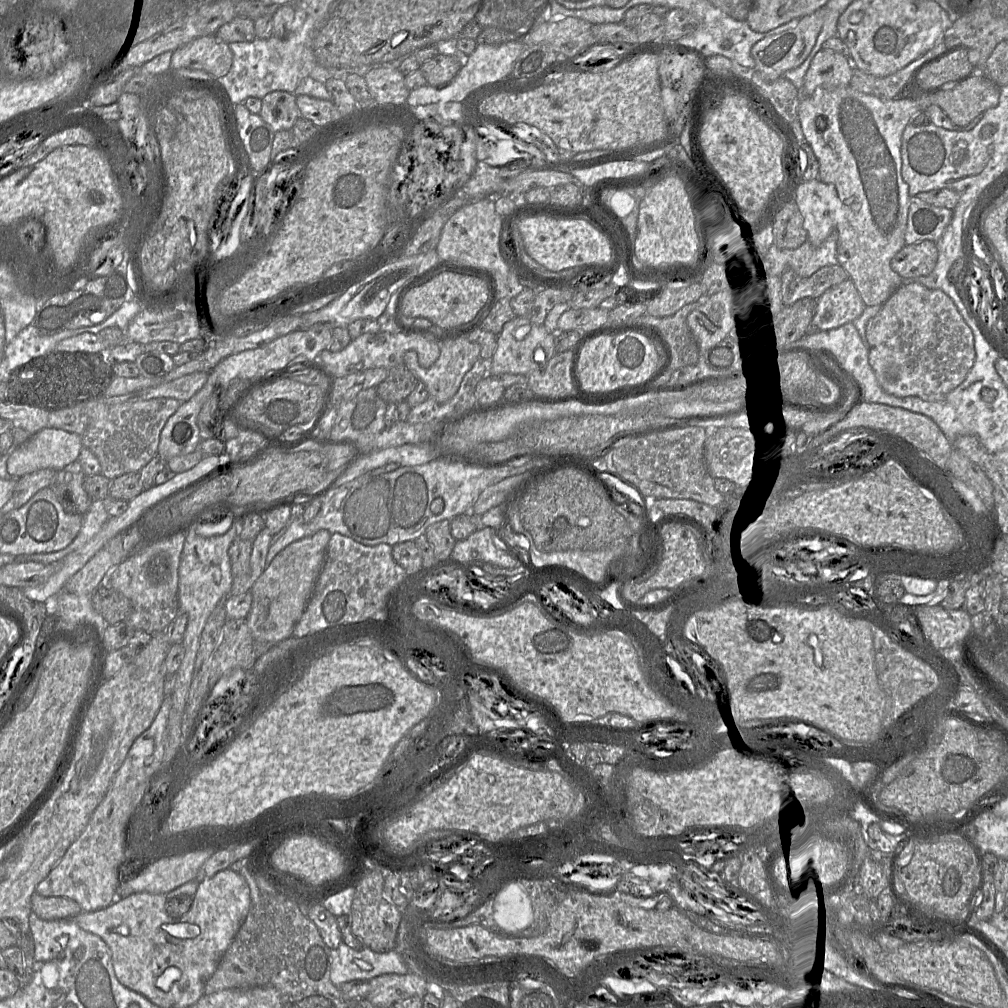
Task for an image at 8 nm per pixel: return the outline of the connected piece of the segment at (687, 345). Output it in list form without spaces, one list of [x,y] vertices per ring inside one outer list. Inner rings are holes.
[[[702,300],[684,305],[670,316],[655,317],[648,313],[636,321],[655,326],[667,341],[671,351],[671,369],[679,369],[686,365],[696,364],[700,357],[700,348],[687,324],[687,317],[696,309]]]

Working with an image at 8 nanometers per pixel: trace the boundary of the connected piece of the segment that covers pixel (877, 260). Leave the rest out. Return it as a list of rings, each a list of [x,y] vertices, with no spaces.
[[[980,71],[951,90],[916,99],[896,97],[882,99],[864,94],[850,86],[834,90],[817,88],[813,95],[802,96],[798,108],[798,119],[804,136],[819,162],[818,179],[832,184],[841,201],[836,227],[836,257],[838,264],[847,272],[865,306],[882,305],[903,285],[903,278],[890,267],[890,261],[905,246],[905,231],[910,206],[908,185],[901,176],[901,142],[905,127],[918,112],[930,105],[939,106],[958,126],[966,126],[979,114],[996,107],[999,103],[1000,87]]]

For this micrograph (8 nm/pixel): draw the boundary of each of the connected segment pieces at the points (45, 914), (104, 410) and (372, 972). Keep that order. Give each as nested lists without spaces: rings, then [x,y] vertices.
[[[36,892],[31,898],[31,909],[43,920],[74,918],[82,912],[80,905],[65,897],[44,897]]]
[[[174,398],[116,404],[103,404],[98,399],[86,401],[88,426],[81,435],[82,445],[96,455],[101,464],[101,474],[109,480],[126,473],[139,472],[156,455],[161,430],[181,403]]]
[[[343,941],[336,949],[330,949],[330,980],[336,987],[351,980],[370,980],[382,974],[406,974],[408,972],[406,964],[395,949],[386,952],[375,952],[364,946],[361,950],[354,950]]]

